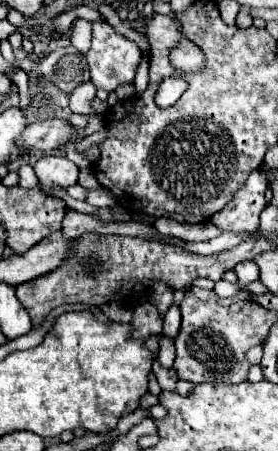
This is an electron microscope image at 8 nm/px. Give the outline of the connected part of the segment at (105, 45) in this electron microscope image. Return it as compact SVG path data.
M95 22L93 46L87 54L95 88L113 92L119 84L133 82L141 56L143 54L135 42L117 34L107 22Z

